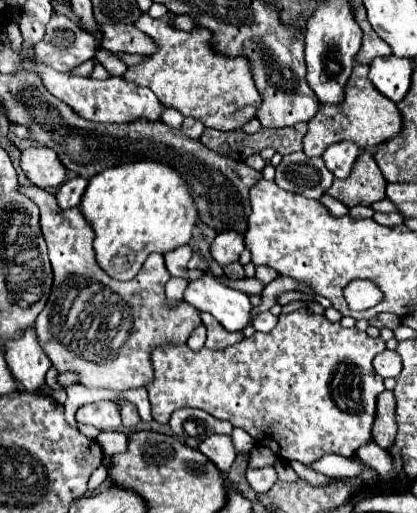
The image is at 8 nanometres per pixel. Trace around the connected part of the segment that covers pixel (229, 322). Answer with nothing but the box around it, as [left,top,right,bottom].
[182,275,250,331]

